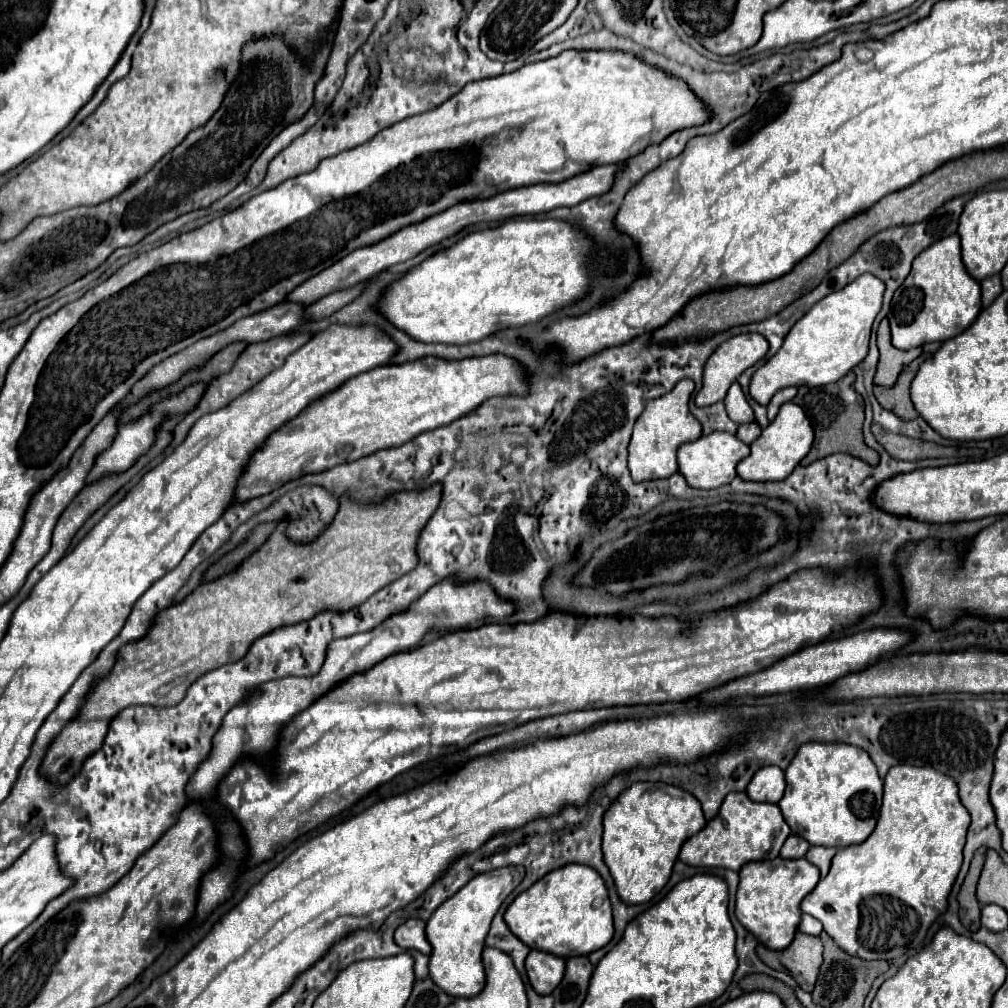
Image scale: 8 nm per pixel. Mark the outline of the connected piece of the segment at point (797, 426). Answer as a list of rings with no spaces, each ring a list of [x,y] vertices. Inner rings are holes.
[[[786,402],[778,416],[770,422],[768,428],[762,430],[762,436],[750,446],[750,456],[746,456],[738,470],[738,476],[742,480],[756,480],[756,482],[768,482],[768,480],[782,480],[788,478],[790,472],[798,466],[798,462],[810,452],[814,442],[814,428],[808,420],[808,416],[804,414],[804,410],[794,404],[794,402]]]

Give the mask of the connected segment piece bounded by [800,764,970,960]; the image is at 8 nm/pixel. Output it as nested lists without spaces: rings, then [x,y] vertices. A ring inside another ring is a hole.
[[[908,764],[894,766],[884,778],[884,802],[882,802],[882,808],[880,808],[880,818],[878,818],[876,830],[862,844],[846,846],[846,848],[840,848],[836,852],[836,856],[832,858],[832,868],[830,868],[828,876],[822,878],[818,882],[818,886],[802,900],[802,904],[800,904],[802,912],[806,912],[806,914],[814,916],[816,920],[820,920],[824,930],[832,936],[832,940],[852,956],[858,956],[862,960],[892,960],[896,956],[902,956],[912,942],[924,942],[930,924],[936,920],[936,916],[942,910],[946,910],[948,892],[950,892],[950,888],[952,888],[952,884],[954,884],[954,880],[956,880],[956,876],[960,872],[960,866],[962,866],[962,850],[964,850],[964,844],[966,844],[968,826],[970,826],[970,814],[962,806],[962,802],[958,798],[958,786],[950,776],[938,772],[938,770],[930,768],[930,766],[924,766],[924,768],[908,766]]]

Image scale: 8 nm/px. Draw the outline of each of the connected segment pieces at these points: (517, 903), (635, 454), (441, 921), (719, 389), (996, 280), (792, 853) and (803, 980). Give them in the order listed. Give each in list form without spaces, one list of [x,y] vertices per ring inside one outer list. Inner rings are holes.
[[[566,864],[540,878],[532,888],[516,896],[508,906],[504,920],[532,950],[542,950],[562,958],[600,950],[614,936],[612,906],[606,886],[594,868],[582,864]]]
[[[680,380],[668,394],[648,400],[644,412],[634,424],[634,434],[628,448],[628,468],[634,478],[634,482],[644,480],[656,480],[656,478],[668,478],[678,470],[676,464],[676,452],[682,442],[690,442],[702,434],[702,426],[692,416],[688,402],[690,394],[694,390],[692,380]]]
[[[496,868],[490,872],[482,872],[466,886],[462,886],[462,890],[458,890],[452,898],[442,902],[430,916],[426,924],[426,936],[432,944],[430,976],[434,978],[434,982],[438,982],[438,986],[442,986],[442,990],[446,990],[446,994],[456,998],[472,998],[486,986],[486,972],[482,964],[484,938],[498,908],[518,886],[518,876],[520,874],[516,874],[516,868]]]
[[[744,332],[744,334],[738,334],[738,336],[732,336],[728,338],[726,342],[722,342],[714,354],[708,358],[706,366],[704,366],[704,386],[702,390],[696,394],[696,404],[698,406],[708,406],[708,404],[714,404],[718,400],[724,400],[730,384],[750,366],[754,366],[760,358],[764,358],[768,352],[768,340],[762,336],[762,334],[756,334],[756,332]]]
[[[998,274],[982,280],[980,286],[982,286],[982,304],[984,306],[990,306],[994,302],[994,298],[1002,292],[1002,284],[1000,284],[1000,276]]]
[[[790,834],[788,840],[784,842],[782,850],[780,850],[780,856],[782,856],[782,858],[802,858],[808,848],[810,848],[810,844],[808,844],[802,836]]]
[[[796,932],[788,948],[770,950],[758,944],[756,952],[764,964],[768,964],[774,970],[786,970],[800,984],[802,990],[812,992],[818,968],[822,964],[822,942],[818,936]]]

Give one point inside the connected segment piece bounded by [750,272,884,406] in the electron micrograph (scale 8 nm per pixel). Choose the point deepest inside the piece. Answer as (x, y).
(832, 337)

